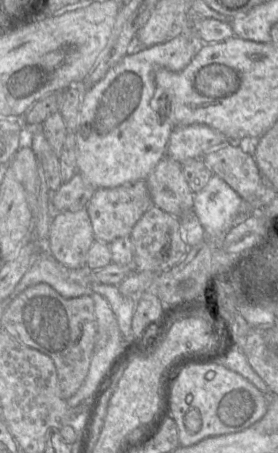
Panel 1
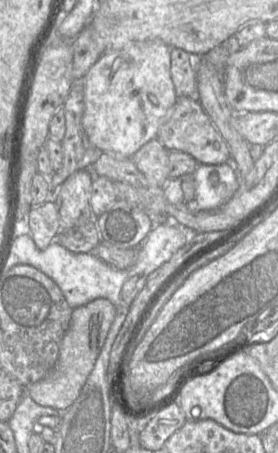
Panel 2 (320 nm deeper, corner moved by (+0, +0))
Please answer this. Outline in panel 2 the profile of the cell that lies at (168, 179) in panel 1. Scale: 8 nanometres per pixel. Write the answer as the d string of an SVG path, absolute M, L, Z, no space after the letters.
M155 138L143 145L132 156L132 160L150 184L164 187L170 179L168 154L169 151Z

